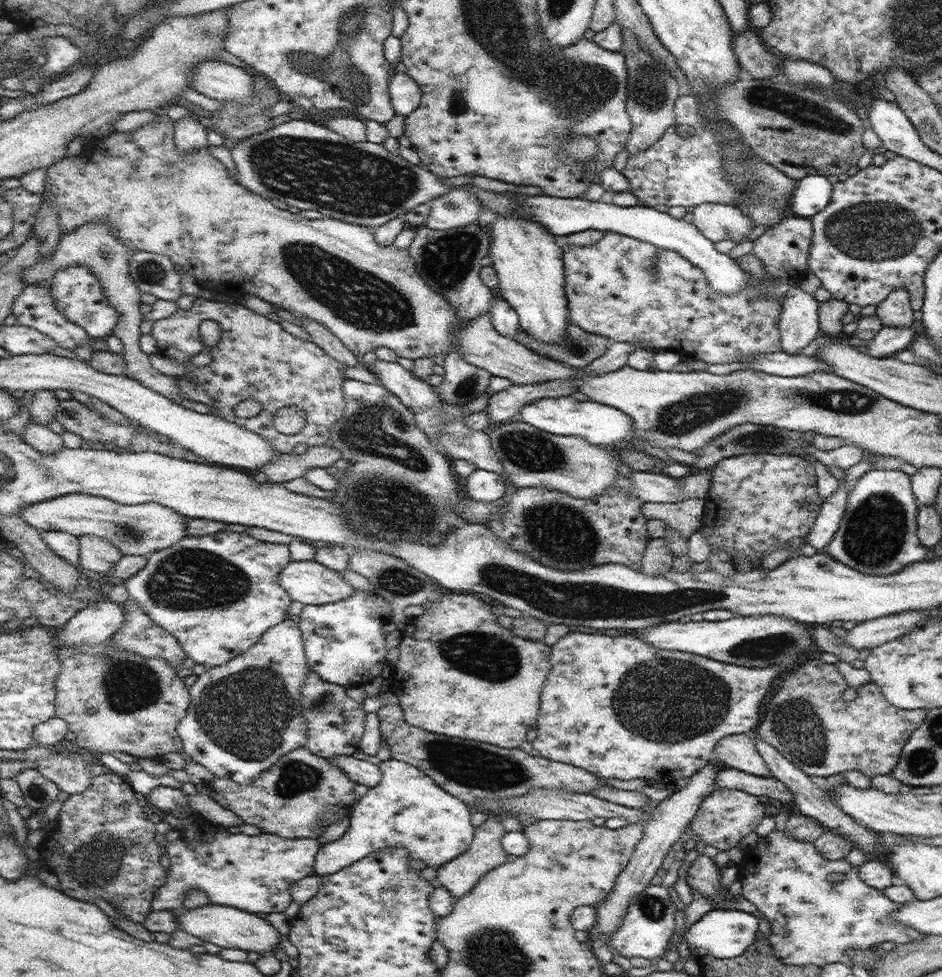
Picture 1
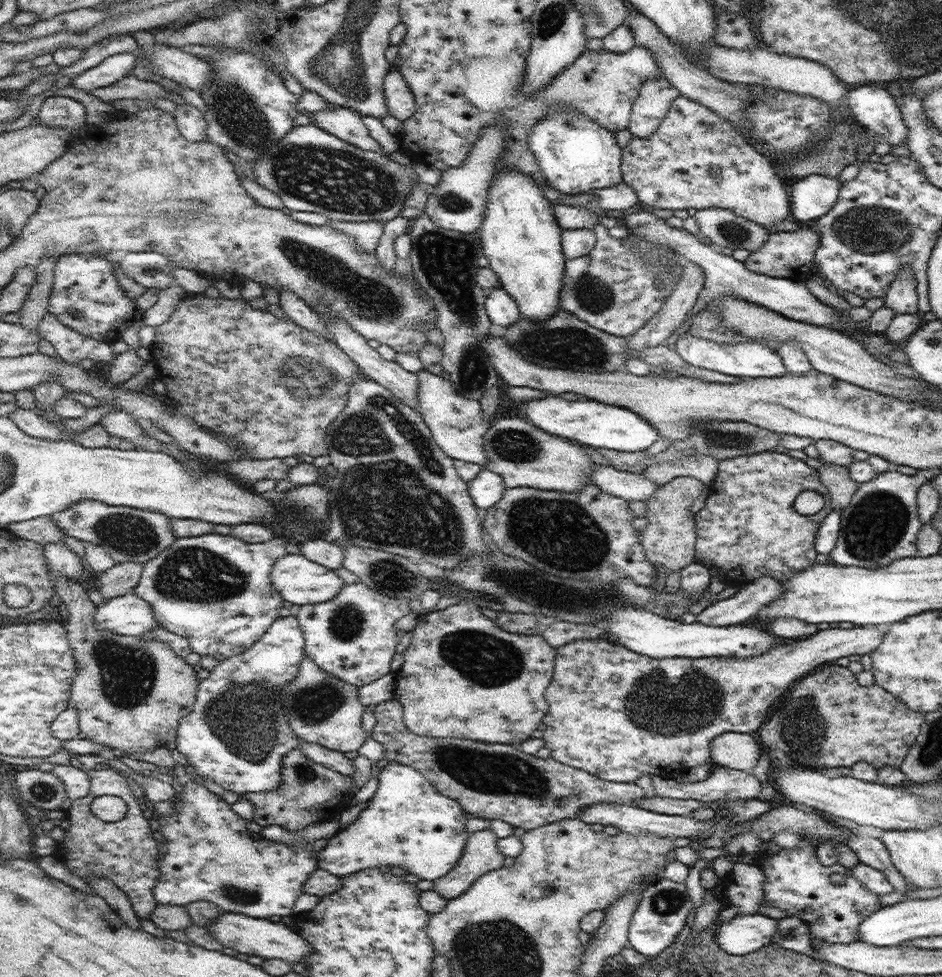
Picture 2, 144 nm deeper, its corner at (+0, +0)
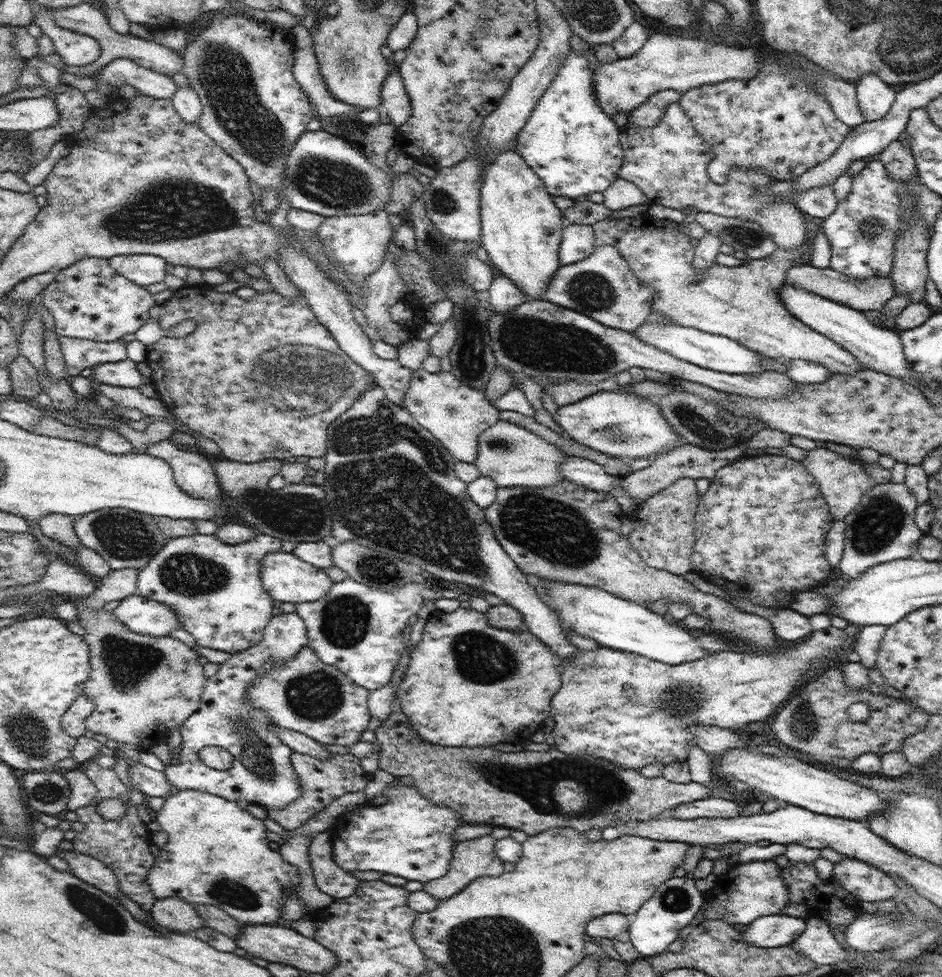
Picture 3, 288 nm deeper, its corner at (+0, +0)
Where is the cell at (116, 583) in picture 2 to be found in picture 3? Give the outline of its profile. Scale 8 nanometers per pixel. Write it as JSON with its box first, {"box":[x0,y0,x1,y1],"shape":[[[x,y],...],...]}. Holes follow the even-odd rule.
{"box":[85,568,141,610],"shape":[[[137,568],[113,570],[107,578],[101,578],[103,584],[91,598],[85,600],[85,604],[101,610],[107,602],[113,602],[113,600],[123,602],[125,598],[135,596],[139,592],[139,574],[141,570]]]}

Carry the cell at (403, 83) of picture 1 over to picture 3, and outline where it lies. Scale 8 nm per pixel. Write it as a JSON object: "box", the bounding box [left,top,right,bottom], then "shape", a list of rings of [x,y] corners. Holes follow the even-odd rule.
{"box":[379,68,411,128],"shape":[[[395,68],[389,70],[389,76],[381,86],[379,108],[389,116],[391,124],[395,124],[395,128],[399,128],[401,124],[405,124],[411,118],[411,100],[405,90],[403,78],[399,72],[395,72]]]}

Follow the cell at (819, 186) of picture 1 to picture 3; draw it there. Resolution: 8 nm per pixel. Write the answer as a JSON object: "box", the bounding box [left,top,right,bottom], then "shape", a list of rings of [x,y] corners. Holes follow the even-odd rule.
{"box":[771,182,839,220],"shape":[[[775,182],[771,184],[771,196],[789,196],[803,216],[807,214],[821,220],[829,218],[839,206],[833,194],[833,186],[821,186],[803,194],[793,194],[793,182]]]}

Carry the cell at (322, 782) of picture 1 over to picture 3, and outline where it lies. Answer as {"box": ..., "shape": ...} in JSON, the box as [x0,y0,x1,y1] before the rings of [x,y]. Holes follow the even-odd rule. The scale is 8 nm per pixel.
{"box":[265,752,369,832],"shape":[[[299,752],[291,754],[291,766],[299,776],[299,798],[287,804],[285,808],[265,808],[267,818],[281,824],[285,830],[293,832],[295,828],[301,828],[311,816],[327,808],[327,804],[333,804],[345,794],[361,794],[365,786],[369,784],[369,776],[361,766],[361,760],[353,754],[331,754],[327,760],[319,760],[313,756],[305,756]]]}

